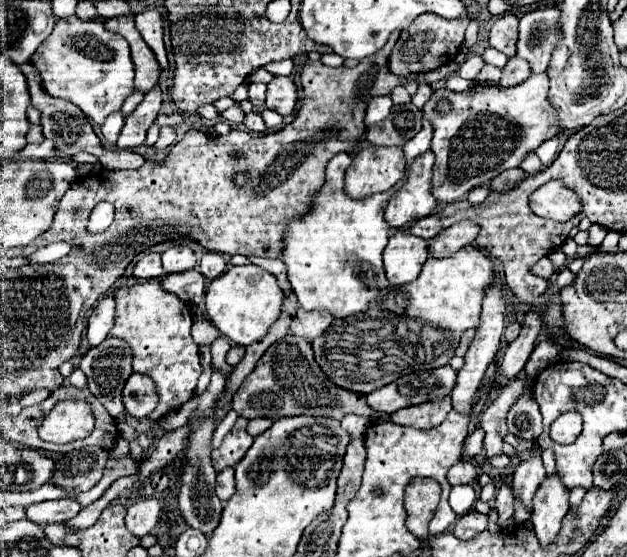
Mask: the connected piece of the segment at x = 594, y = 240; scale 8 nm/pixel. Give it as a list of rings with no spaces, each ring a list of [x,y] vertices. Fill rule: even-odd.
[[[593,224],[588,229],[589,233],[589,240],[588,244],[592,247],[596,248],[594,253],[598,254],[599,251],[597,248],[602,244],[604,237],[607,234],[607,231],[605,228],[602,228],[602,226],[598,226],[597,224]]]

